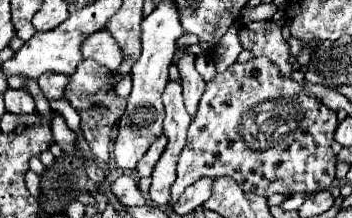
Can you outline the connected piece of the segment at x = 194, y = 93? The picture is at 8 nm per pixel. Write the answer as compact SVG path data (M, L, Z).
M187 53L183 59L177 61L177 67L179 67L181 79L183 79L183 101L185 101L185 109L187 109L187 113L191 117L195 117L199 99L201 99L203 89L205 89L205 81L195 71L195 55Z

